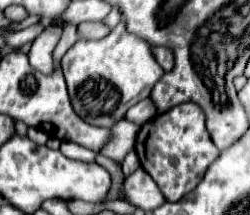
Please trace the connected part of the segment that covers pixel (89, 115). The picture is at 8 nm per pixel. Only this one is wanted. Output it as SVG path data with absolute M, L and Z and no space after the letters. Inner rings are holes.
M120 21L104 39L76 41L62 57L62 73L68 85L74 111L90 125L112 127L124 117L128 107L146 99L164 75L164 69L154 61L152 47L126 31L126 23Z

